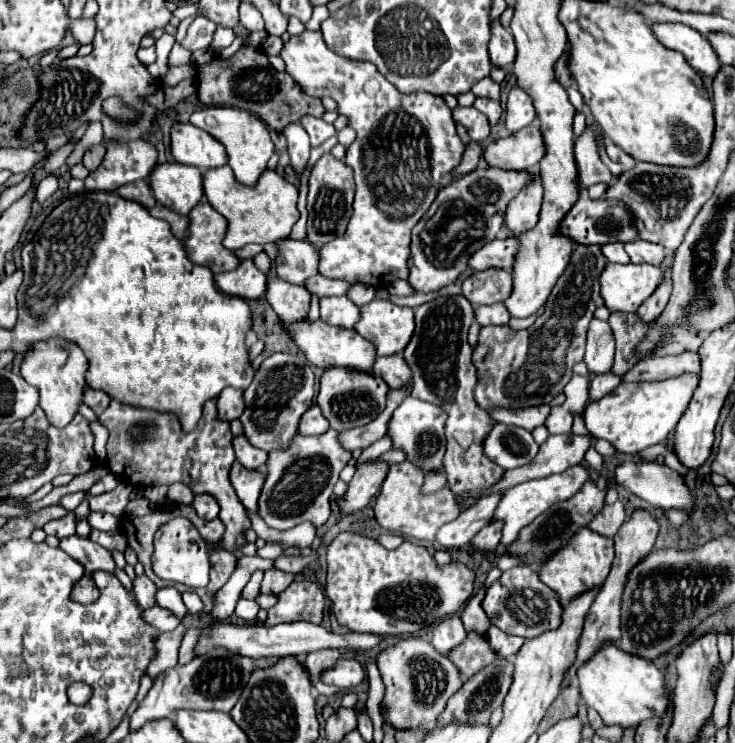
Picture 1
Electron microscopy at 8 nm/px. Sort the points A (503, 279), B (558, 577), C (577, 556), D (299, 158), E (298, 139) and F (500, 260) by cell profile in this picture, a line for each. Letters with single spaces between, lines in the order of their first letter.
A
B C
D E
F

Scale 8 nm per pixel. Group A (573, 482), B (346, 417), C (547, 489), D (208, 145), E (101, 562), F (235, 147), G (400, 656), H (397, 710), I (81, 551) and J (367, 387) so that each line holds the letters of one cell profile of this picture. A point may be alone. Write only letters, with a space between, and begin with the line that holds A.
A C
B J
D
E I
F
G H

